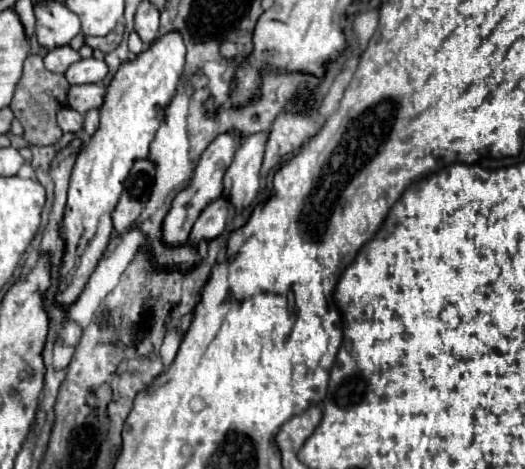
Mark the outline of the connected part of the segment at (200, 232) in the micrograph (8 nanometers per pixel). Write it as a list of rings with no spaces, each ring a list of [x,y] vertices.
[[[219,198],[215,202],[211,202],[197,218],[197,222],[189,234],[189,246],[197,248],[201,242],[209,242],[209,240],[215,240],[217,236],[221,236],[229,214],[231,214],[231,204],[227,200]]]

